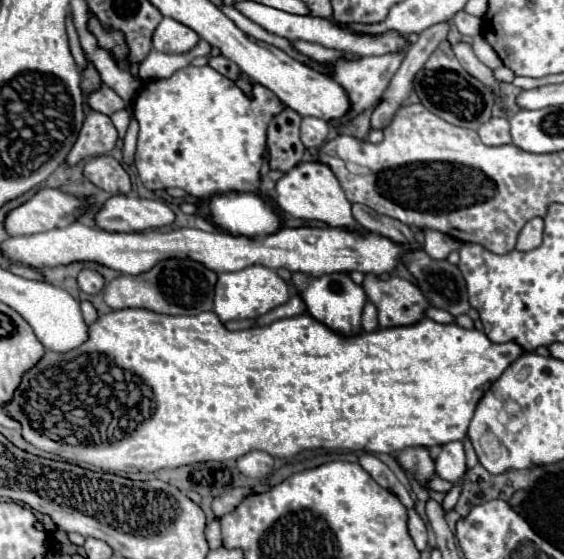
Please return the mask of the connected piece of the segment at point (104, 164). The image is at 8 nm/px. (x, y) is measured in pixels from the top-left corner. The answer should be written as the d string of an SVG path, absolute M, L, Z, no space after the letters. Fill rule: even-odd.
M99 155L93 157L83 165L83 177L89 179L95 187L117 195L117 193L129 193L131 191L131 179L123 165L113 159L111 155Z

